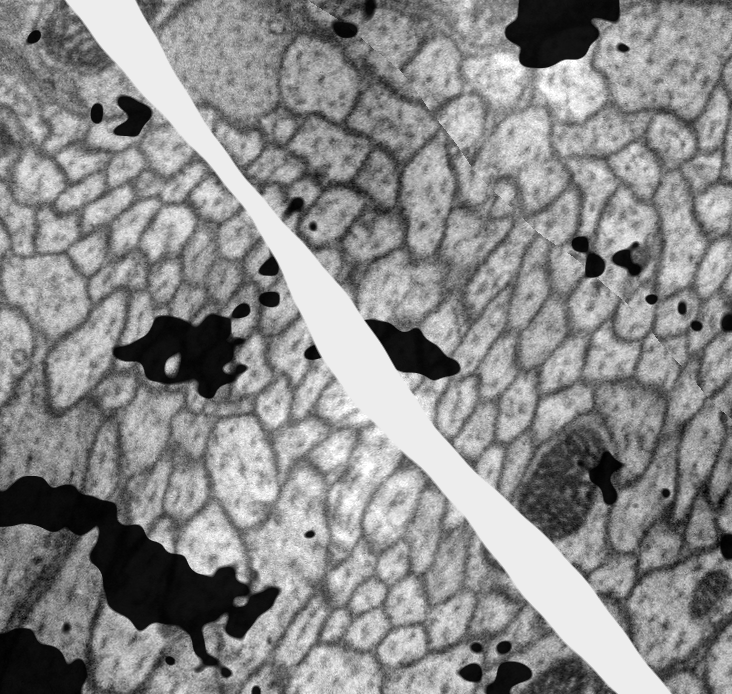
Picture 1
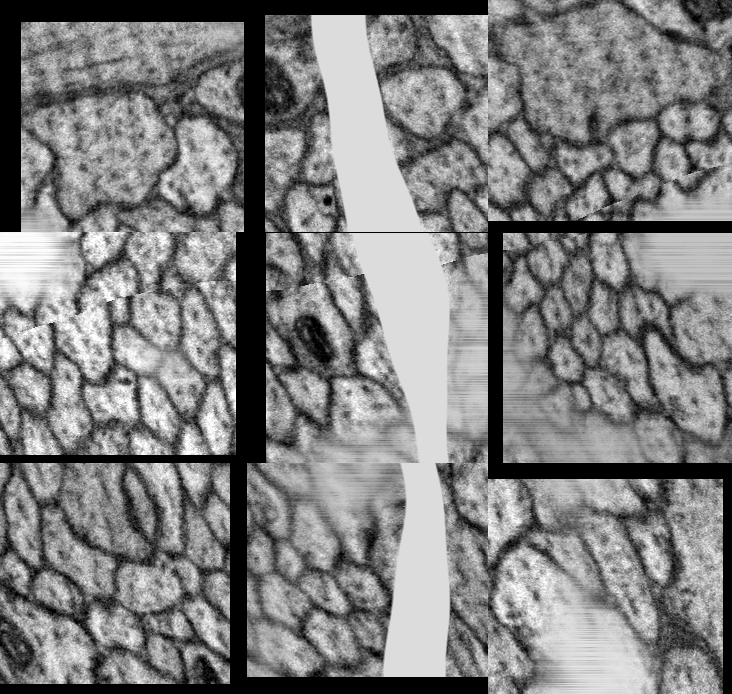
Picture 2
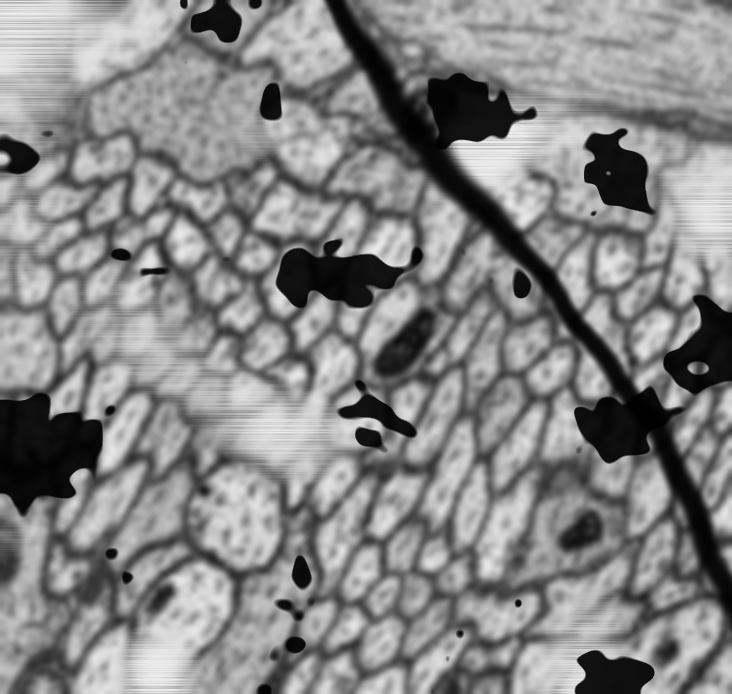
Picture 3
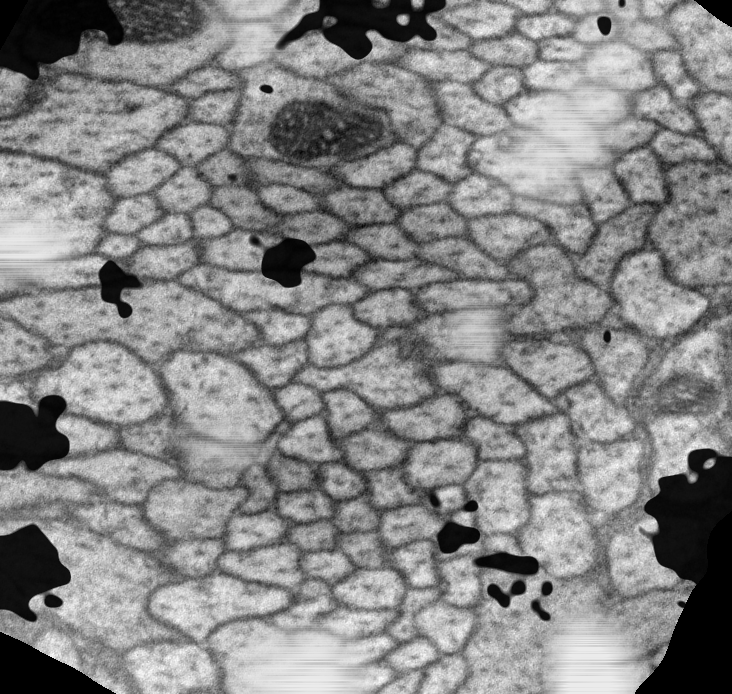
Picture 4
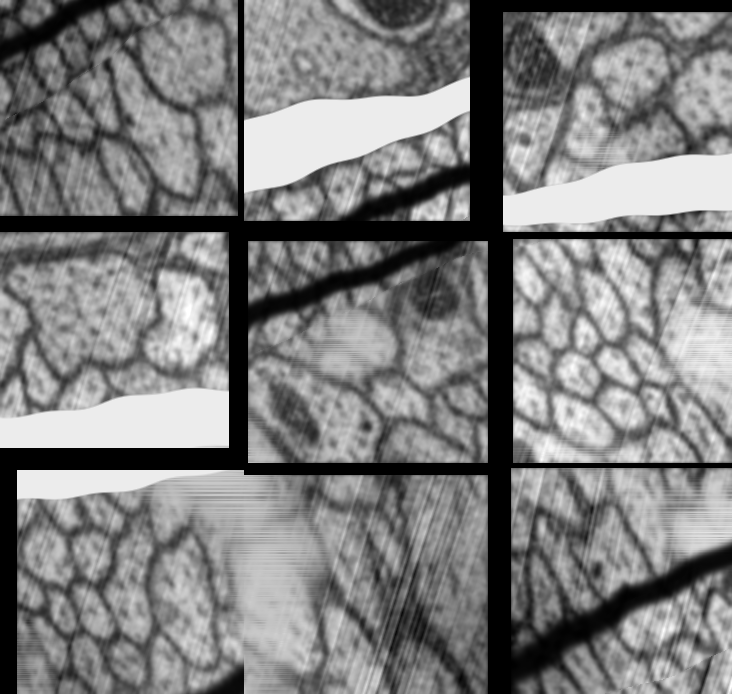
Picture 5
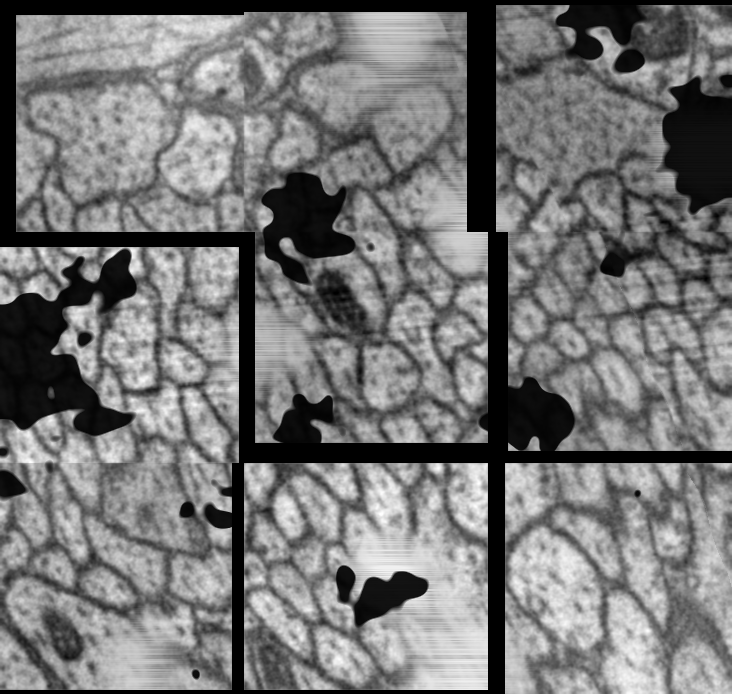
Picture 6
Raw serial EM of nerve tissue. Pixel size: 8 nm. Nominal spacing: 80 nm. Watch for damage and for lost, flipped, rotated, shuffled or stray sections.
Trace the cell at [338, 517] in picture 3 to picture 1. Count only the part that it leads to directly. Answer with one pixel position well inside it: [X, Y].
[379, 455]

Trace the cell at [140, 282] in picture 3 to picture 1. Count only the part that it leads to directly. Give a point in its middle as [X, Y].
[175, 224]

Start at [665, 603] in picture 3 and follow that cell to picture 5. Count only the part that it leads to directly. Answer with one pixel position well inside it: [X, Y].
[292, 346]

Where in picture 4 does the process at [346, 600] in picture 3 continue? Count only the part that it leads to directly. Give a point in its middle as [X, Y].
[241, 249]

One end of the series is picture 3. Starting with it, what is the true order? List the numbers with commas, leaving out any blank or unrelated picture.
3, 6, 2, 5, 4, 1

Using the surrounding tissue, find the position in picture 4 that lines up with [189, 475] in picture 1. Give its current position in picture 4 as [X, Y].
[198, 446]

